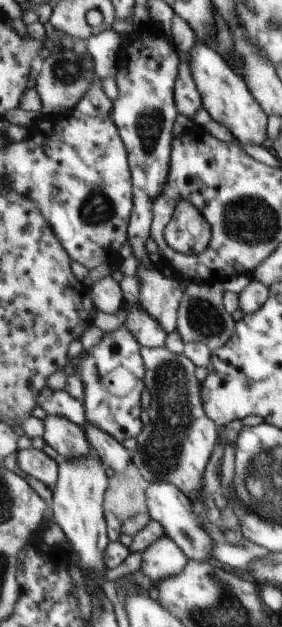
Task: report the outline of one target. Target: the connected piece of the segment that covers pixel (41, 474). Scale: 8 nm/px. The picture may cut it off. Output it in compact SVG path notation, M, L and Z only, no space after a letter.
M29 448L16 453L18 466L51 489L58 484L58 464L42 449Z

